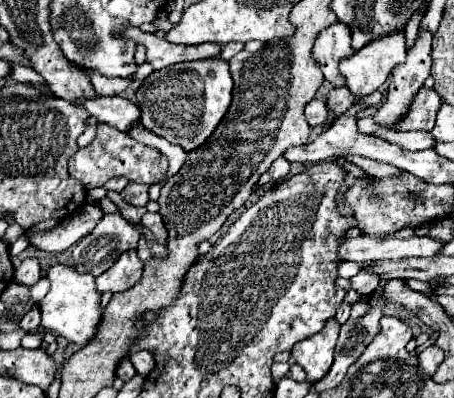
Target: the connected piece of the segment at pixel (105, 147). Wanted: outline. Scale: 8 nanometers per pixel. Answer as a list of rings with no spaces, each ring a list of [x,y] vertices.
[[[104,123],[98,125],[96,139],[86,149],[76,151],[68,165],[70,177],[80,181],[86,189],[102,187],[112,177],[126,177],[128,181],[148,183],[148,185],[162,183],[166,169],[168,169],[168,161],[164,155],[160,155],[160,151],[146,147],[136,139],[132,139],[130,135],[122,135],[122,131],[114,131],[114,127],[106,127]]]

